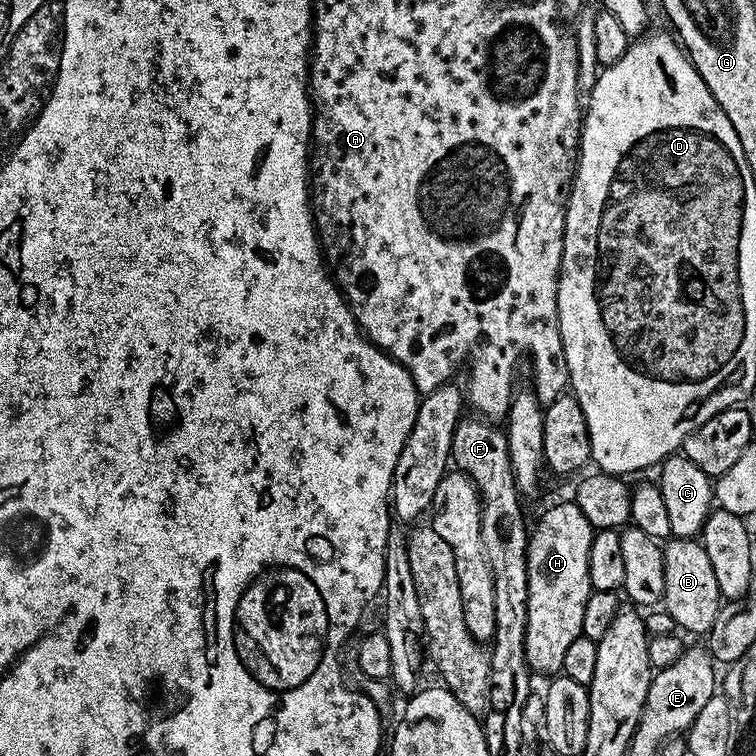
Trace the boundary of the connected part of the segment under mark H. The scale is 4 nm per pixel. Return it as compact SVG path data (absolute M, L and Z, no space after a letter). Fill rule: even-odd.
M568 502L568 504L556 504L553 508L548 508L544 512L544 517L540 520L540 525L535 526L534 531L528 537L528 621L526 622L526 658L528 659L528 667L533 673L539 674L539 672L552 672L548 674L556 674L563 669L563 659L566 658L566 652L568 651L570 644L582 636L582 614L586 614L586 602L590 598L590 594L593 592L593 586L590 582L590 542L592 541L592 533L594 529L590 522L586 522L586 514L582 514L582 510L574 502Z

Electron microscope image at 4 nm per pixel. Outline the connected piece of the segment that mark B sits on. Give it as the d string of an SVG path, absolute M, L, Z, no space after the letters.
M672 538L663 545L663 549L666 566L663 607L670 614L670 618L674 618L677 629L685 628L688 632L707 634L718 618L722 607L722 597L704 545L696 538L690 540Z

